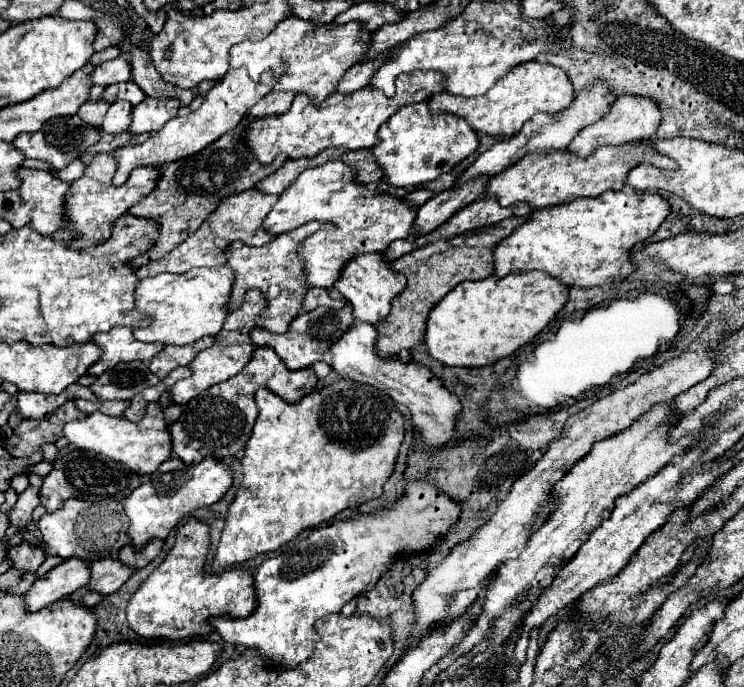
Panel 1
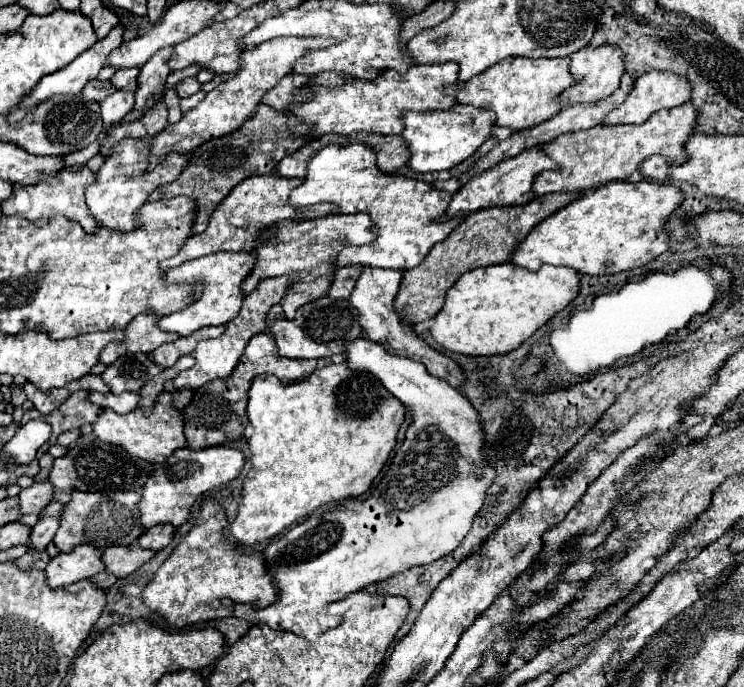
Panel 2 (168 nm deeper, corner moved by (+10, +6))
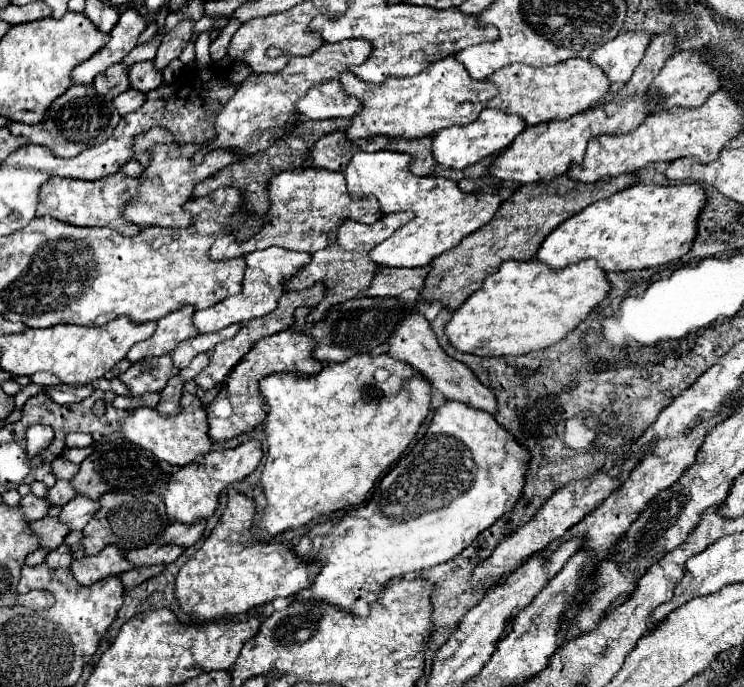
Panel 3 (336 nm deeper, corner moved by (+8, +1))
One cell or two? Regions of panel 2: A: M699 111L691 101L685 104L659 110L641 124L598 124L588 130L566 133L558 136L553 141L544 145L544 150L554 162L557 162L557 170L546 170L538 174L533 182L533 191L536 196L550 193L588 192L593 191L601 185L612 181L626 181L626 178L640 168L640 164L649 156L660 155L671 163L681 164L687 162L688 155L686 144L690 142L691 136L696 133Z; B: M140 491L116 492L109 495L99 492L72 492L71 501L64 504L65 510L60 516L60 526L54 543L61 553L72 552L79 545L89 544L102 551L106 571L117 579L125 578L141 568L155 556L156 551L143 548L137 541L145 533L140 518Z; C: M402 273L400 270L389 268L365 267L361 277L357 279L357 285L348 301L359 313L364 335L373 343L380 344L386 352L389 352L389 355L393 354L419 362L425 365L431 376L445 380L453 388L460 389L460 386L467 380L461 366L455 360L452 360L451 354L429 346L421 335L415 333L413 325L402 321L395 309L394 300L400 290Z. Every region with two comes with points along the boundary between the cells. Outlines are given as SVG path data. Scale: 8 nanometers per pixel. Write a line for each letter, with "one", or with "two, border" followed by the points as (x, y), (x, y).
A: one
B: two, border (136, 542), (128, 545), (110, 545), (102, 551)
C: one

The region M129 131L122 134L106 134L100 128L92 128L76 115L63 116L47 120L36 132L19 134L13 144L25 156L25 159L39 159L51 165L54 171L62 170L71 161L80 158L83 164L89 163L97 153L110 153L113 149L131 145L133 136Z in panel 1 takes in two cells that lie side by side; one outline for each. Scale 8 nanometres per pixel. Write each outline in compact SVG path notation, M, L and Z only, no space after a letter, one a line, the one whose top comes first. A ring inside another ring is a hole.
M76 115L47 120L36 132L19 134L13 144L25 159L39 159L51 165L54 171L62 170L71 161L80 158L87 148L99 141L100 128L92 128Z
M100 130L99 141L96 141L95 144L87 148L87 151L80 157L81 162L87 165L87 163L92 160L93 155L97 153L110 153L115 148L131 145L131 136L133 135L134 134L129 131L123 132L122 134L111 135Z

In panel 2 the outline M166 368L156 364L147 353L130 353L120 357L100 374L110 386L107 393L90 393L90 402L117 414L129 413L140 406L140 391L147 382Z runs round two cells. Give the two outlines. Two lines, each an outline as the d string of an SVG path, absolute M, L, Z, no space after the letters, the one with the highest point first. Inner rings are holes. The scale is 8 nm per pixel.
M130 353L126 354L125 357L120 357L115 360L113 364L107 365L107 369L100 374L104 382L110 386L112 394L121 394L125 392L138 392L140 393L141 388L150 382L153 377L157 374L164 372L166 368L156 364L154 360L150 358L150 354L147 353Z
M93 392L90 393L90 402L96 406L102 406L103 409L111 409L117 414L129 413L140 406L140 393L125 392L121 394Z

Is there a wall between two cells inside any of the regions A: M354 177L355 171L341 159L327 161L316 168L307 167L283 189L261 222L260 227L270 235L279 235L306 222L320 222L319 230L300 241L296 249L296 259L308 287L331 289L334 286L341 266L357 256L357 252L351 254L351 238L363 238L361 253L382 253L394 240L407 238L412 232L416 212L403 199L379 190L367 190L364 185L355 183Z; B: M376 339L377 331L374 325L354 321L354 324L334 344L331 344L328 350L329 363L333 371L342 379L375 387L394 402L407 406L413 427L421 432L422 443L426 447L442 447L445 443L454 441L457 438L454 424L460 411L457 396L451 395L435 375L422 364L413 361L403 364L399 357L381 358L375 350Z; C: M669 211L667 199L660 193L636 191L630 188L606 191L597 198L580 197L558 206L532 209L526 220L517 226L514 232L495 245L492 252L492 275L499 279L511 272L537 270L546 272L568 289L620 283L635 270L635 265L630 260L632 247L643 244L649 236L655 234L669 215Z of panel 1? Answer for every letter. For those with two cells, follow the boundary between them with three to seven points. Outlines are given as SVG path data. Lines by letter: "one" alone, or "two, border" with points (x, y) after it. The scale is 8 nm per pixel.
A: one
B: one
C: one

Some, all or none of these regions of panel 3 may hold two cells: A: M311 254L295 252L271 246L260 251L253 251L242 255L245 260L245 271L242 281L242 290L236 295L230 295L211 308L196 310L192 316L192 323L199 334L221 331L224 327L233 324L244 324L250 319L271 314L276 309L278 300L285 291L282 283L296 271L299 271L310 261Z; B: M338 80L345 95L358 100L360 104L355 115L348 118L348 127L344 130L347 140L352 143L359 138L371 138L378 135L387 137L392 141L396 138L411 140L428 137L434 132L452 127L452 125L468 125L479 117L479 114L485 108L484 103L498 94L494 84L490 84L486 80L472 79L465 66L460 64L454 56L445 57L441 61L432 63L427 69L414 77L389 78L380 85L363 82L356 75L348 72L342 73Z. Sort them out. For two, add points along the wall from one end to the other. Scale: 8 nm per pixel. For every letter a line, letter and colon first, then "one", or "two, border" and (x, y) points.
A: one
B: one

